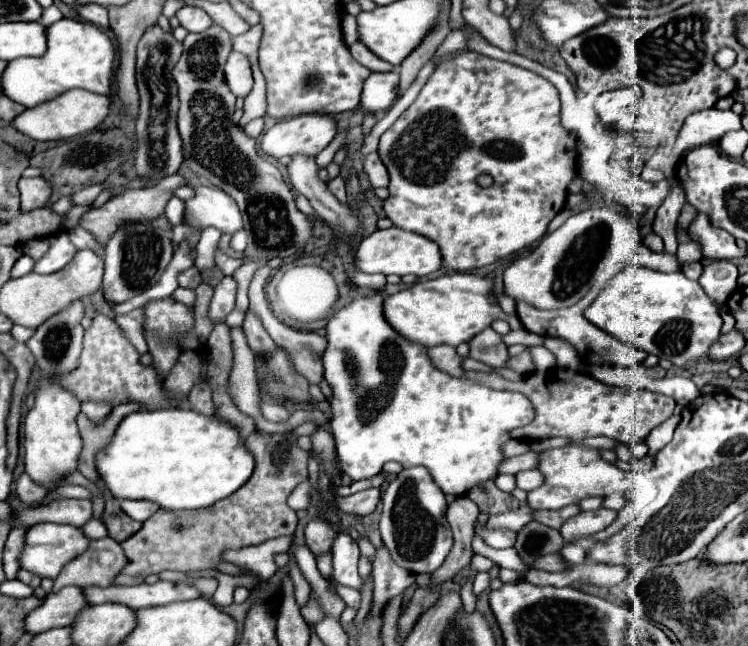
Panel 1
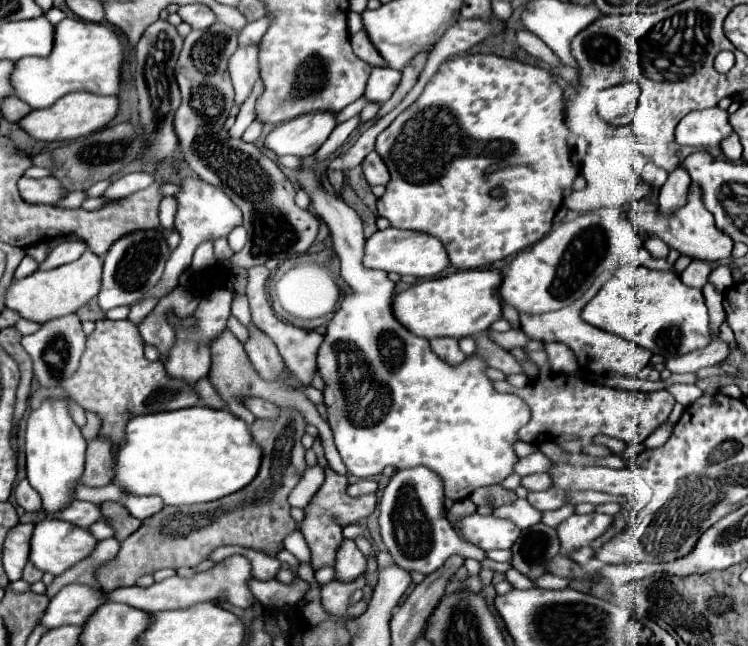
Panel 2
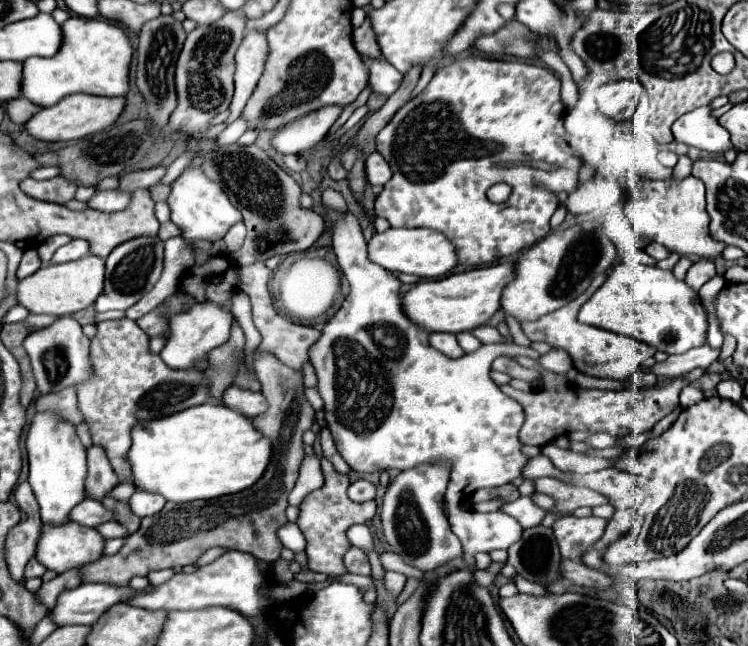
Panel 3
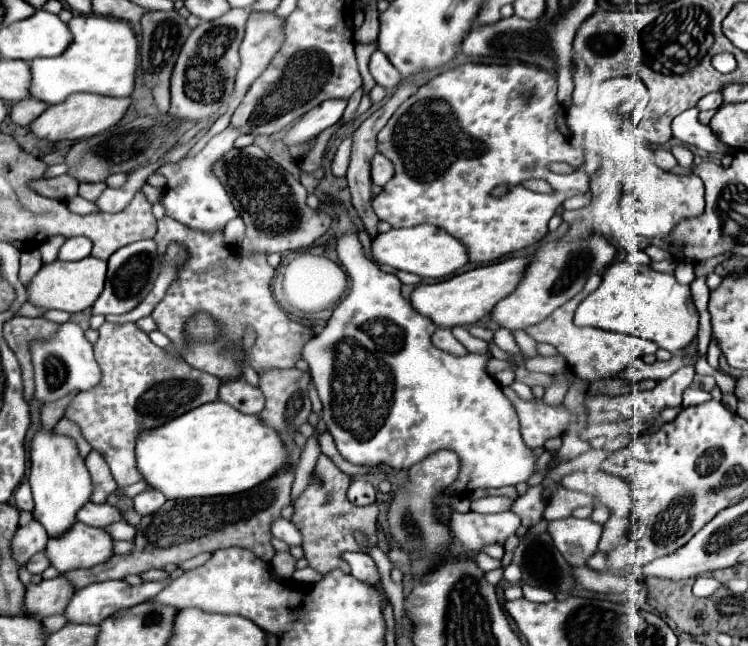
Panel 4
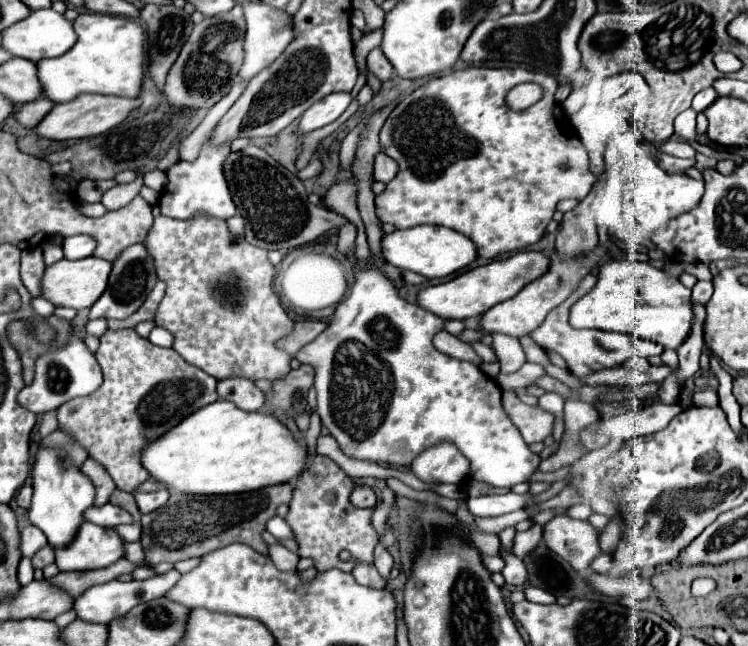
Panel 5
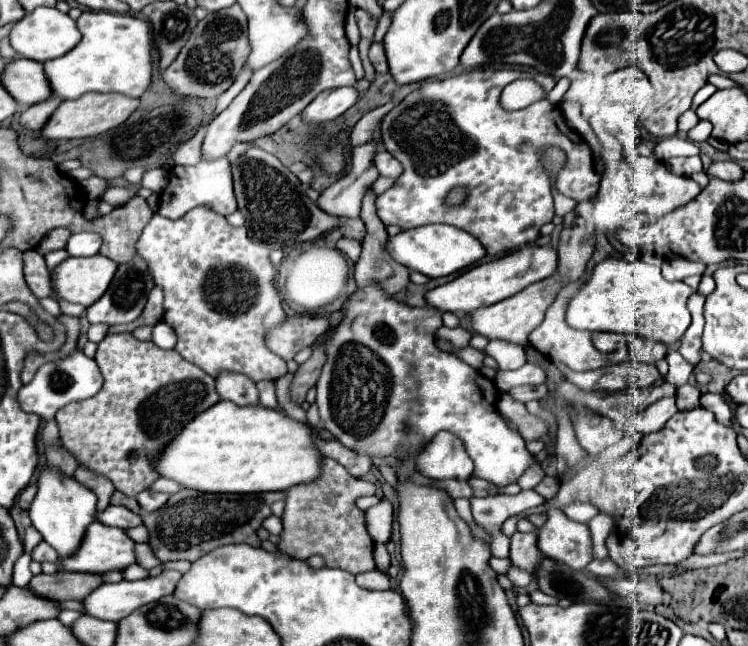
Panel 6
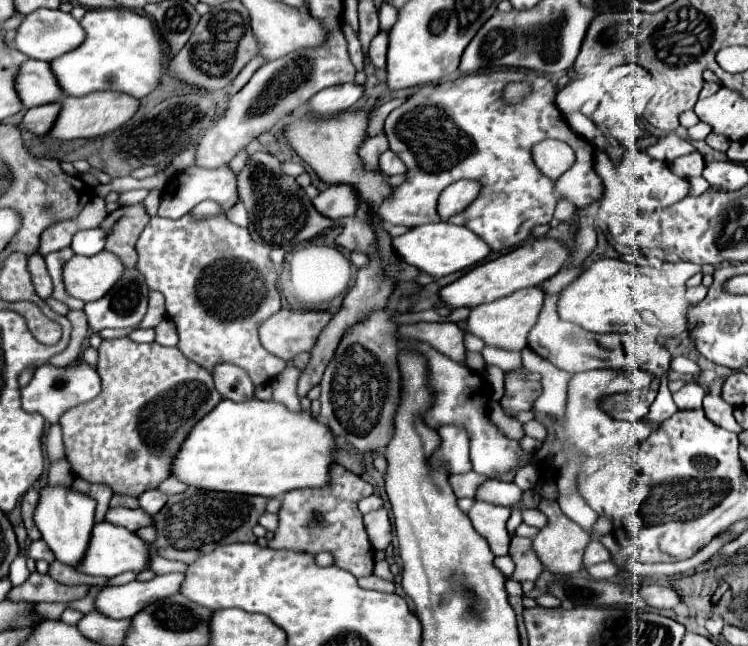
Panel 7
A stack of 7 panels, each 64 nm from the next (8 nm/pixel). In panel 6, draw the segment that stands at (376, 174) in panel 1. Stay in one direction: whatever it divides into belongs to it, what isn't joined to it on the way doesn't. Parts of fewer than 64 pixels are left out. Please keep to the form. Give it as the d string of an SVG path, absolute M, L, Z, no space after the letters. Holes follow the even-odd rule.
M386 150L376 154L376 168L380 172L380 176L390 176L390 178L398 178L402 174L402 164Z

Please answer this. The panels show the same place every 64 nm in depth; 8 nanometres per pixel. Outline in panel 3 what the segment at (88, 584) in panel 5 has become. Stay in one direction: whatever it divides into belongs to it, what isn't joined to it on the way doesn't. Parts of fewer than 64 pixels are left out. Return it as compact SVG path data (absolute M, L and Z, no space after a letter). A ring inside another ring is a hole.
M254 352L254 372L256 378L262 384L262 394L268 400L268 412L264 412L264 416L256 416L254 418L254 426L268 436L274 442L274 458L268 466L268 470L264 472L264 476L248 490L242 490L238 494L230 494L230 496L220 496L214 500L196 500L196 502L188 502L188 504L172 504L166 502L164 508L156 514L156 516L148 516L142 518L140 528L130 534L124 542L124 548L114 554L114 556L102 556L98 562L92 562L84 568L80 568L80 578L82 582L108 582L108 584L128 584L128 580L132 576L146 576L152 570L162 570L162 568L174 568L174 566L188 566L192 564L200 554L204 554L208 548L214 546L224 546L224 548L232 548L232 550L240 550L240 552L262 552L262 560L266 564L272 564L278 556L280 556L280 540L276 536L276 530L286 524L286 516L284 510L288 506L288 494L296 484L298 478L298 468L300 462L304 458L304 450L302 450L302 434L304 430L308 430L312 426L314 420L314 410L310 406L310 402L304 396L304 382L302 382L302 372L296 372L284 364L280 364L274 356L266 354L260 356Z

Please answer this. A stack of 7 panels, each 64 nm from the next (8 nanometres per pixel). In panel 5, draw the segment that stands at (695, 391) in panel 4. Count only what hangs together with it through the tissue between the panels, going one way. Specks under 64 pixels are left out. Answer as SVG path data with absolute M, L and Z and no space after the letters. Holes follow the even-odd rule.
M712 388L696 390L692 400L694 400L694 406L718 406L718 394Z

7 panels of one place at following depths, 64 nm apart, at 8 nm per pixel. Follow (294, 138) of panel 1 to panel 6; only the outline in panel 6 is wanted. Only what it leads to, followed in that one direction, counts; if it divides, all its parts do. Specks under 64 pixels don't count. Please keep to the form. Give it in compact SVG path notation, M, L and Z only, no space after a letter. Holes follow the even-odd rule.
M356 86L352 88L334 88L328 92L322 92L304 108L304 120L308 124L322 124L328 120L334 120L336 116L344 114L354 102L358 100L358 90Z

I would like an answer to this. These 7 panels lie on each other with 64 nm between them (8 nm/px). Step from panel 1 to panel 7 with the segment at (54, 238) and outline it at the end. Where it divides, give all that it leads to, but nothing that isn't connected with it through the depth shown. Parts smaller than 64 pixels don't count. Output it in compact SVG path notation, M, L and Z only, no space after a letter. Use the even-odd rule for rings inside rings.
M102 228L80 230L72 240L72 250L82 256L94 256L104 250L104 244L106 244L106 232Z

